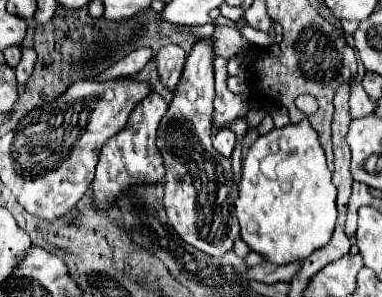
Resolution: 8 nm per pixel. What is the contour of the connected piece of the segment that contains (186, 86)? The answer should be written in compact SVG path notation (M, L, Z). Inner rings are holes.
M211 38L195 42L187 56L179 84L175 86L169 110L161 118L157 130L157 146L165 160L165 198L163 206L173 230L197 250L209 256L223 256L233 248L239 236L235 220L237 182L233 180L231 160L221 156L211 142L213 134L213 46Z

